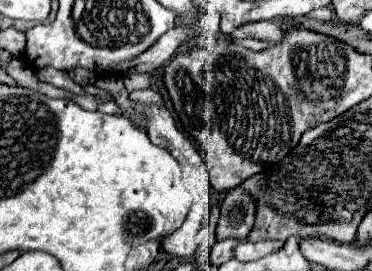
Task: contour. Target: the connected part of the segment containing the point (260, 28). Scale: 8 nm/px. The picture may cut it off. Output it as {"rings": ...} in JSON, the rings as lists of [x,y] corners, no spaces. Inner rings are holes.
{"rings":[[[255,22],[255,24],[247,24],[241,26],[233,38],[257,38],[257,40],[265,40],[269,44],[275,44],[279,40],[283,40],[283,28],[275,22]]]}

